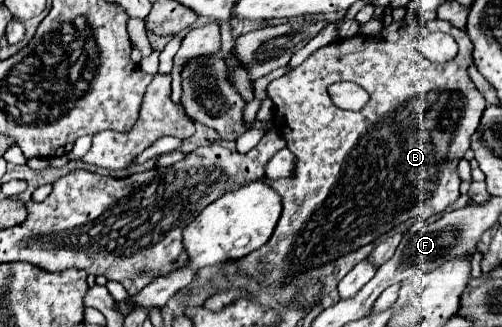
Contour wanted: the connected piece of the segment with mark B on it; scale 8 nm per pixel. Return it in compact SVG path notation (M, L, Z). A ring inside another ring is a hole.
M434 19L430 21L430 27L424 23L416 23L414 27L414 23L410 23L398 41L386 41L372 35L354 35L350 39L334 41L320 47L302 65L268 85L268 97L276 105L276 127L286 137L286 145L294 153L296 165L290 177L270 181L272 189L282 197L284 209L272 235L272 239L278 239L276 247L258 259L258 273L264 277L262 283L280 289L286 283L292 283L296 275L336 261L338 257L376 241L380 235L408 219L426 219L440 213L458 199L460 177L456 165L468 151L470 135L476 131L486 109L484 97L474 89L474 83L468 77L470 63L472 43L468 35L450 21ZM428 29L450 33L456 39L460 49L452 61L438 65L420 55L416 41L426 35ZM336 81L358 83L368 91L370 101L356 113L336 107L326 91L328 85Z

